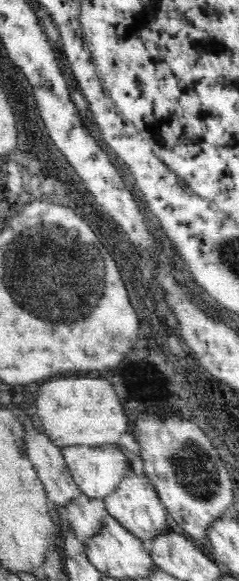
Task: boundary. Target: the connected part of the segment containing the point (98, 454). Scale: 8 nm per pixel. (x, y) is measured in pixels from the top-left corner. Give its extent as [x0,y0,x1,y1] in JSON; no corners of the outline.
[61,444,130,499]

